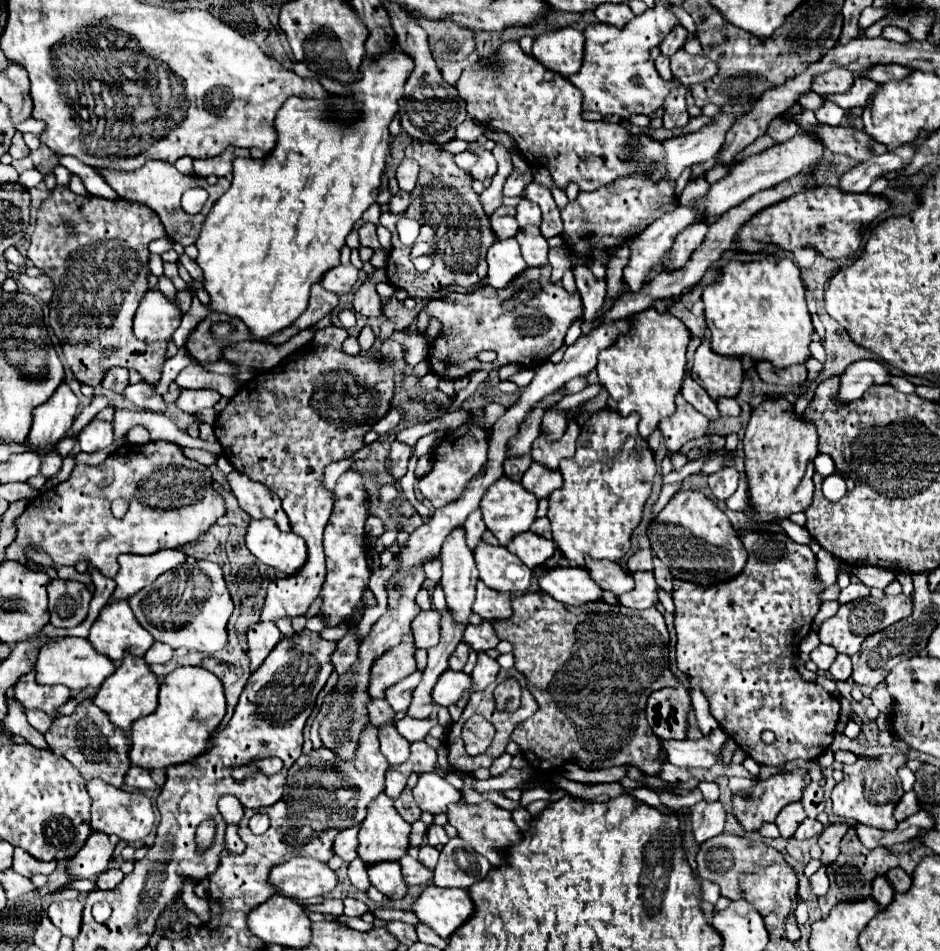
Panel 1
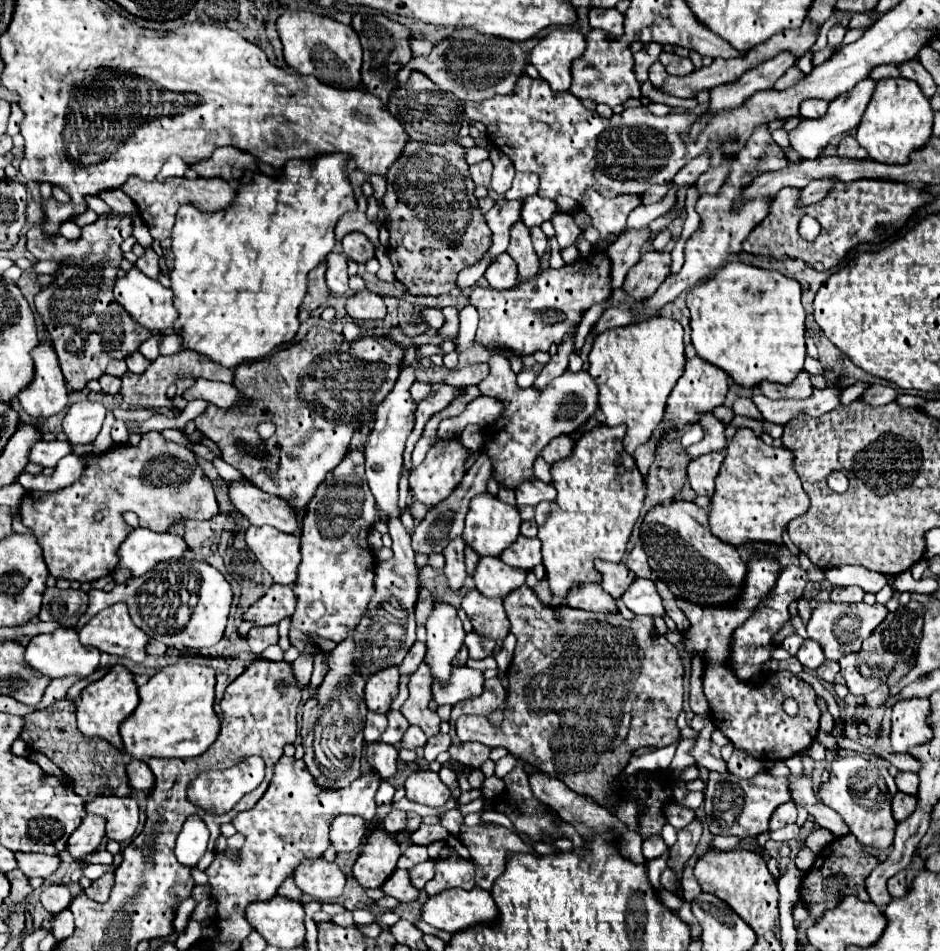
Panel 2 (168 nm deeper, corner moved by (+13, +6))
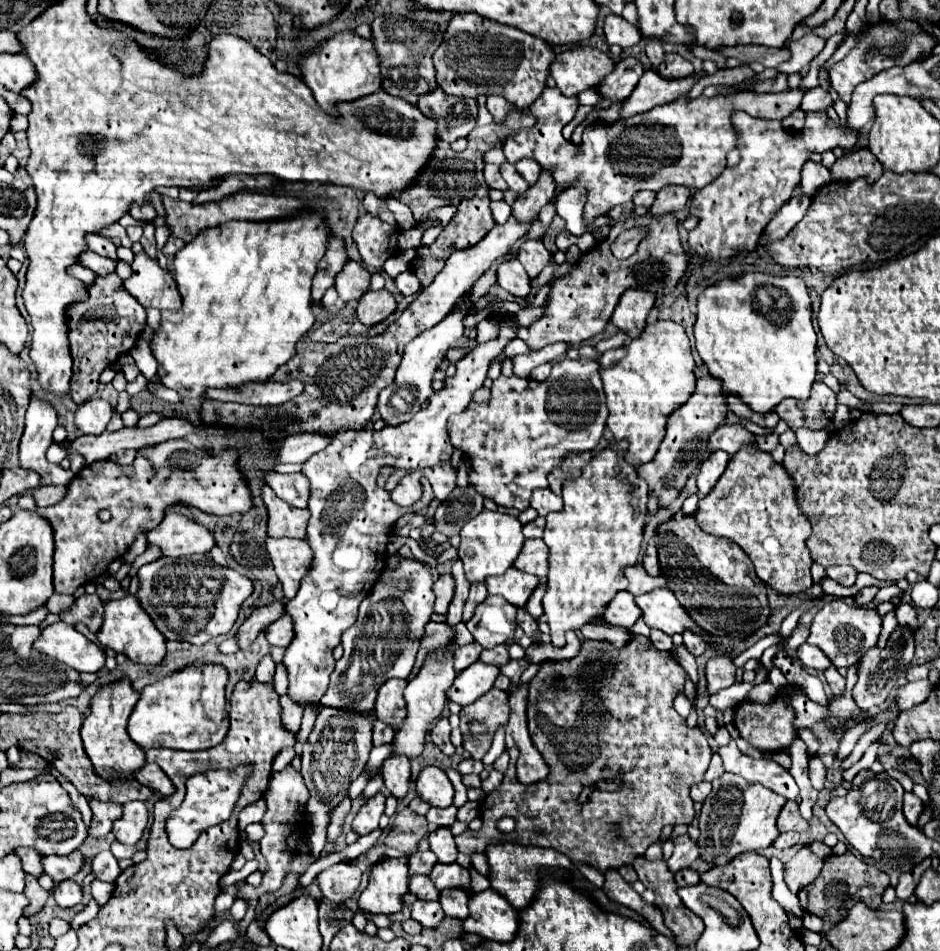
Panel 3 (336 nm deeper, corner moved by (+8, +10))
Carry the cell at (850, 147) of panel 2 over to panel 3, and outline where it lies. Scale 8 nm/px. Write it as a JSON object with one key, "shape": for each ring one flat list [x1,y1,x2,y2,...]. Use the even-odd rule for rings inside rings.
{"shape":[[856,149,846,153,842,159,834,163,830,169,832,181,856,181,866,179,868,183,874,183,884,173,884,167,876,163,876,157,870,149]]}

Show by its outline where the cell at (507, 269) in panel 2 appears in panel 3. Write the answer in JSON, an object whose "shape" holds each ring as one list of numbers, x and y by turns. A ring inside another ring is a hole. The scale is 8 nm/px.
{"shape":[[518,259,502,263,498,267,498,285,514,297,528,297,530,295,530,277]]}

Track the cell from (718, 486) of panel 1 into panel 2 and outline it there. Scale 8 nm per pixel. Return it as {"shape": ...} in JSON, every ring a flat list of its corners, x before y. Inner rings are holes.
{"shape":[[707,453,689,463,687,479,697,495,713,495,715,477,719,475,721,461,723,461,721,453]]}

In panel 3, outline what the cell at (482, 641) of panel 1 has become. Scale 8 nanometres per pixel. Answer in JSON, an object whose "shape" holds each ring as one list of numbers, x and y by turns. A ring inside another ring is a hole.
{"shape":[[498,645,498,647,494,647,494,649,482,651,480,661,484,661,484,663,492,663,492,665,504,665,506,661,510,661,508,647,506,647,506,645]]}

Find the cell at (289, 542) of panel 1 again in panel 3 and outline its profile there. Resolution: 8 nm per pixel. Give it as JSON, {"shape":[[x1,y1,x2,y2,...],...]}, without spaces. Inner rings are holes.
{"shape":[[272,539,266,541,270,559,274,563,276,575,284,587,286,599,292,599,298,593,300,581,312,567,312,549,306,541,300,539]]}

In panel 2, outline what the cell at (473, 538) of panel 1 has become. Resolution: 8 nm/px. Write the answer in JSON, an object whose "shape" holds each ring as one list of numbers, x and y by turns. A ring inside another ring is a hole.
{"shape":[[455,537,451,539,451,543,445,547,443,557,445,557,445,575,449,579,449,587,451,589,461,589,463,581,465,581,465,563,463,563,463,549,465,549,465,541,463,537]]}

